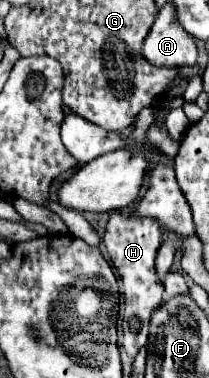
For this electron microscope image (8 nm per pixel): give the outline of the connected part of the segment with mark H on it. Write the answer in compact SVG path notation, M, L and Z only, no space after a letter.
M113 215L107 223L103 243L119 277L123 279L123 351L129 359L135 359L139 349L147 345L147 325L151 311L163 303L163 285L161 279L155 275L155 255L161 245L161 229L153 219L131 219L129 215Z

